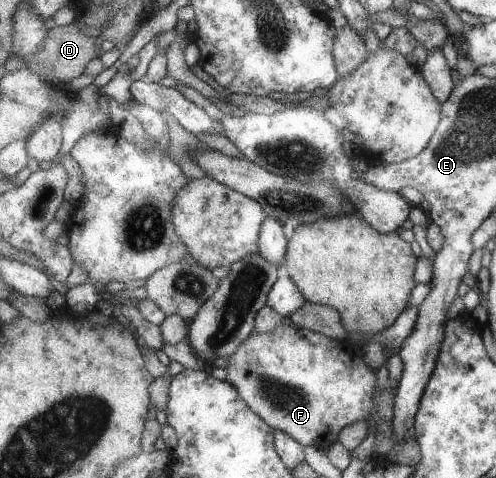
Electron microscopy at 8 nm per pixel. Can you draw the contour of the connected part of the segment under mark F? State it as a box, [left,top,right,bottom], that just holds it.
[226,317,377,450]

